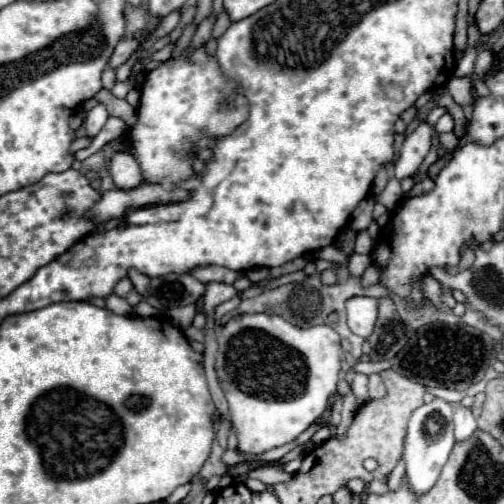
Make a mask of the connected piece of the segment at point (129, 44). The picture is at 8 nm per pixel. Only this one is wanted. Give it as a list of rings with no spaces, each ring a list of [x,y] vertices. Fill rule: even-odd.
[[[121,39],[121,41],[117,43],[111,59],[109,59],[109,67],[111,67],[111,69],[117,69],[119,65],[123,65],[123,63],[129,59],[129,55],[135,51],[137,43],[139,43],[139,39],[125,39],[125,41]]]

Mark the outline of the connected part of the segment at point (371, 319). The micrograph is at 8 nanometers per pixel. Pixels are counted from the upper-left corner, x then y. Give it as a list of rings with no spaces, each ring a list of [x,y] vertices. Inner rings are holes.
[[[351,297],[347,299],[347,323],[355,335],[369,337],[373,333],[377,321],[377,305],[375,297]]]

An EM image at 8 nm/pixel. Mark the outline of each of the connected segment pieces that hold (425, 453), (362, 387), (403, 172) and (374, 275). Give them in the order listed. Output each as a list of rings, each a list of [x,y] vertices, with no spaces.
[[[433,399],[431,403],[421,405],[419,409],[413,411],[407,437],[405,437],[405,463],[407,463],[407,479],[411,489],[419,495],[431,489],[439,477],[439,469],[447,463],[447,457],[455,445],[453,437],[453,405],[443,401],[443,399]]]
[[[357,373],[357,375],[355,375],[355,379],[353,379],[353,393],[355,393],[355,397],[357,397],[359,406],[367,403],[367,401],[371,399],[369,393],[367,393],[367,375],[363,375],[363,373]]]
[[[427,121],[419,123],[419,127],[415,127],[413,133],[409,133],[401,145],[401,155],[399,161],[395,165],[395,177],[403,179],[403,177],[411,177],[417,167],[421,165],[421,161],[425,159],[425,155],[431,149],[431,141],[435,135],[435,127],[429,125]]]
[[[371,264],[362,275],[361,284],[363,285],[363,287],[368,287],[378,282],[379,277],[379,268],[375,264]]]

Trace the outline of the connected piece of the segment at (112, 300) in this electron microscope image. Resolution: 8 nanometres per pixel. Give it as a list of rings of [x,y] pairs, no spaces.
[[[113,293],[105,297],[105,305],[107,305],[109,311],[113,311],[113,313],[117,313],[117,315],[131,315],[131,313],[133,313],[133,307],[131,307],[123,297],[113,295]]]

